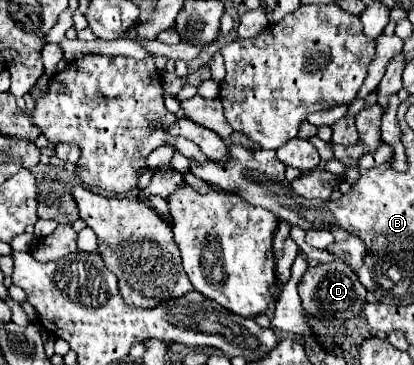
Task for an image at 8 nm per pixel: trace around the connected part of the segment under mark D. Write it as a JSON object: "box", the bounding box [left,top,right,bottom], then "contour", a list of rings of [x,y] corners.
{"box":[298,262,366,322],"contour":[[[344,262],[320,264],[308,268],[298,284],[298,294],[302,298],[304,310],[320,320],[340,320],[340,322],[350,320],[358,316],[366,304],[366,288],[360,284],[356,272]]]}

